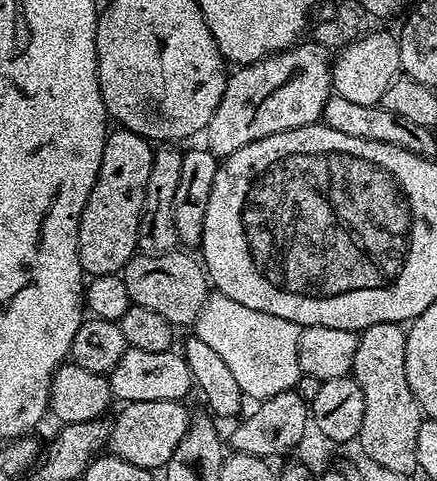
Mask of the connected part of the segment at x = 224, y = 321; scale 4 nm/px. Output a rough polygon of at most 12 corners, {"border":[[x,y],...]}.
{"border":[[210,292],[195,336],[257,403],[298,388],[302,326]]}

